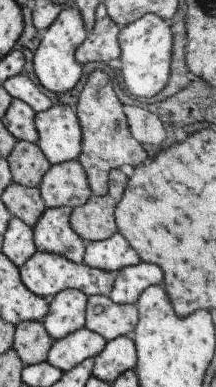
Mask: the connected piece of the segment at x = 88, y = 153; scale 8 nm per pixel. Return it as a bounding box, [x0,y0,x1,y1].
[77,69,145,196]

